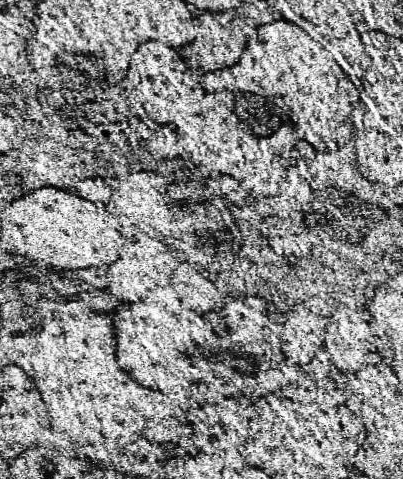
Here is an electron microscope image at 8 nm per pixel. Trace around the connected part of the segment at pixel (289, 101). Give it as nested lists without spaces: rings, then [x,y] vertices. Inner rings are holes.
[[[276,20],[260,26],[250,38],[240,60],[224,70],[206,74],[204,86],[208,92],[250,92],[274,102],[278,108],[282,108],[282,112],[290,116],[296,136],[300,140],[306,140],[318,152],[332,152],[352,138],[350,112],[358,102],[360,78],[346,74],[318,42],[314,42],[302,28],[286,20]]]

